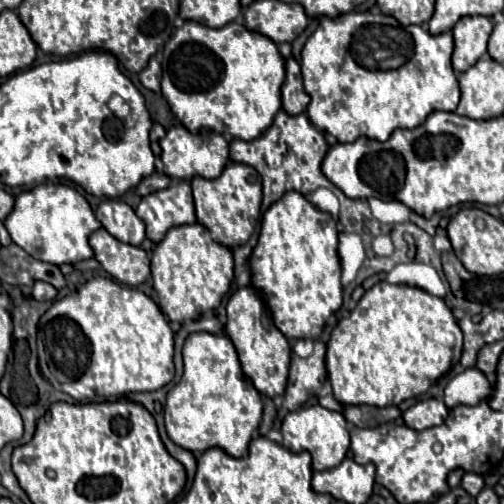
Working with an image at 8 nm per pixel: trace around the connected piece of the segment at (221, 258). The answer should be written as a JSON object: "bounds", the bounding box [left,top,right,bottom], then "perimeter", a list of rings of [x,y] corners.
{"bounds":[151,225,233,323],"perimeter":[[[179,225],[169,229],[163,241],[155,245],[151,255],[151,277],[161,311],[171,321],[181,323],[219,307],[233,281],[233,255],[227,247],[215,243],[203,225]]]}

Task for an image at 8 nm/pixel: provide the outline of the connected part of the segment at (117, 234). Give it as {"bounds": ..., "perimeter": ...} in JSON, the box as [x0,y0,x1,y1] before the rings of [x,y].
{"bounds":[95,199,145,247],"perimeter":[[[115,199],[103,201],[97,207],[95,217],[115,239],[123,243],[139,247],[141,241],[145,239],[145,223],[123,201],[115,201]]]}

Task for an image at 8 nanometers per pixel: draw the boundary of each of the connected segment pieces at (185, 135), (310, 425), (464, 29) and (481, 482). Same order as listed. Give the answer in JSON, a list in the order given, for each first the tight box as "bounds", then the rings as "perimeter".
[{"bounds":[159,127,229,181],"perimeter":[[[171,127],[167,135],[159,141],[159,145],[161,145],[163,173],[173,179],[189,181],[195,175],[205,179],[217,179],[229,161],[229,143],[223,135],[217,135],[217,133],[193,135],[185,127]]]},{"bounds":[281,405,349,471],"perimeter":[[[309,405],[309,407],[301,407],[297,411],[291,411],[281,427],[281,435],[283,435],[283,447],[289,451],[309,451],[313,457],[313,469],[315,471],[323,471],[323,469],[331,469],[335,465],[339,465],[349,449],[349,429],[347,429],[347,421],[341,413],[337,411],[329,411],[321,405]]]},{"bounds":[453,17,493,73],"perimeter":[[[463,17],[453,27],[453,69],[457,73],[467,71],[479,57],[487,53],[487,41],[493,31],[489,17]]]},{"bounds":[461,473,485,497],"perimeter":[[[465,473],[461,479],[461,485],[469,495],[475,497],[485,487],[485,479],[483,479],[483,475],[477,475],[477,473]]]}]

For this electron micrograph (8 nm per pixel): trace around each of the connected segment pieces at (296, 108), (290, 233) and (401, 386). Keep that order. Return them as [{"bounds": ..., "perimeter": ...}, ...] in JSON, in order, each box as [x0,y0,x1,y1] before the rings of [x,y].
[{"bounds":[283,57,309,115],"perimeter":[[[289,57],[287,59],[287,79],[283,83],[283,109],[289,115],[299,115],[309,105],[309,95],[303,89],[301,83],[301,69],[299,63]]]},{"bounds":[249,191,343,339],"perimeter":[[[297,191],[285,193],[263,215],[259,241],[249,257],[251,287],[265,299],[275,327],[287,339],[319,339],[327,319],[341,307],[343,285],[337,233],[337,221],[313,207]]]},{"bounds":[327,281,461,405],"perimeter":[[[381,281],[365,291],[351,315],[341,319],[331,333],[331,339],[327,343],[327,375],[333,387],[333,397],[341,405],[399,405],[405,399],[423,395],[443,373],[449,371],[453,363],[459,361],[461,349],[461,329],[443,299],[429,295],[417,287],[391,285],[387,281]]]}]

